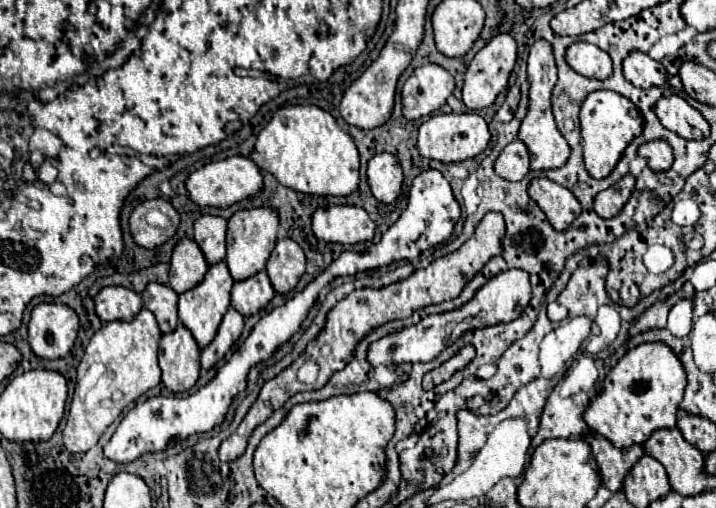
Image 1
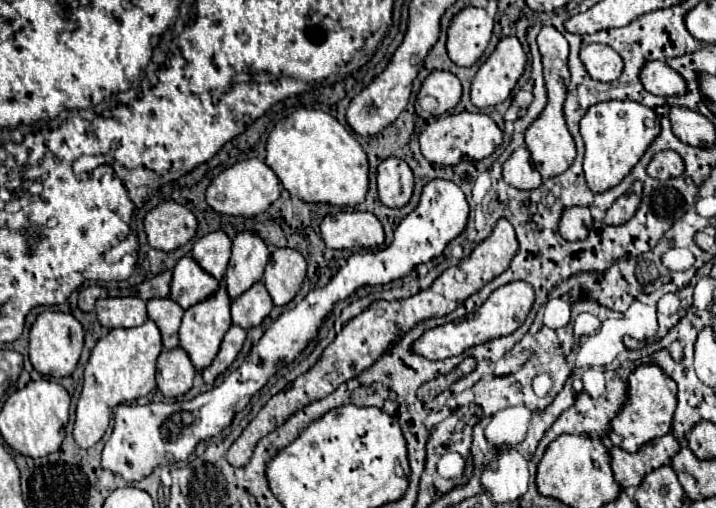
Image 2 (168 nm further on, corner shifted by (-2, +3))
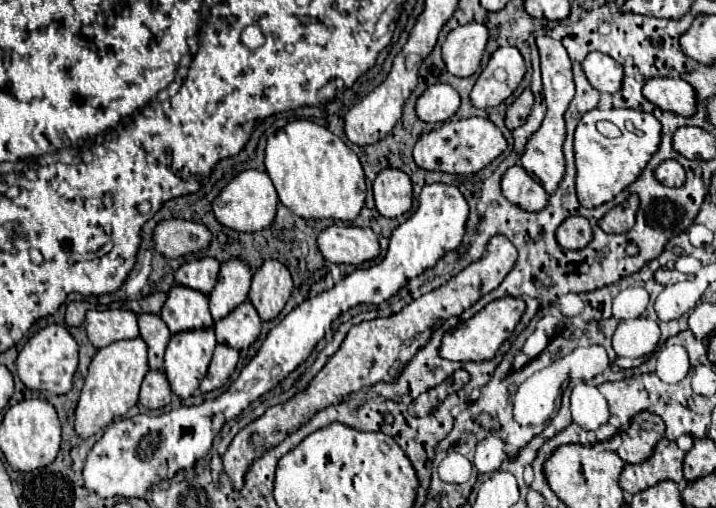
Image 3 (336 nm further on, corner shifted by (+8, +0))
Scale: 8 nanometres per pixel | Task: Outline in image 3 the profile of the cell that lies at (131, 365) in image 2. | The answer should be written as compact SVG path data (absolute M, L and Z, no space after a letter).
M140 337L114 341L112 345L98 349L96 355L92 357L92 363L74 411L76 435L80 439L88 439L96 435L104 425L108 425L114 417L126 415L126 411L138 403L138 391L146 371L148 371L148 345Z

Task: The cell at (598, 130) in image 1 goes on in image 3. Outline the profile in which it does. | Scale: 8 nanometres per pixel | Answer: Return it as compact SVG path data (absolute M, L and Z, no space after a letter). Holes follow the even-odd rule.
M590 109L580 119L574 133L576 153L576 193L584 207L598 207L612 201L622 189L626 189L646 167L648 159L660 145L660 121L650 113L638 109ZM598 121L612 121L620 129L620 137L604 137L598 129Z

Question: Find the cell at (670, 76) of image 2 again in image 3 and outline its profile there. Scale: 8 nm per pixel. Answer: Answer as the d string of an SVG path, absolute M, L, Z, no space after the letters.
M652 77L644 83L644 97L664 111L672 111L684 117L694 115L694 89L684 79Z

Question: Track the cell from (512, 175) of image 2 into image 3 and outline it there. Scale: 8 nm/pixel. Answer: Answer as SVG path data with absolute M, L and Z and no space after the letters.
M520 165L508 167L502 175L502 193L510 203L526 211L540 211L548 201L548 193L542 189L542 185L534 181L532 175Z

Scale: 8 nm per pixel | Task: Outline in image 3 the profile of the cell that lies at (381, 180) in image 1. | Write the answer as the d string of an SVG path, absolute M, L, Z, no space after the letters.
M382 169L372 187L376 209L384 217L398 217L412 207L412 183L404 171Z

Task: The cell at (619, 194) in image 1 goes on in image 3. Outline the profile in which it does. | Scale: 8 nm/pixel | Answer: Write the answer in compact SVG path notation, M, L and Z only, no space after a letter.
M632 195L626 203L612 207L600 219L600 229L606 233L626 233L634 225L636 209L638 209L638 199L636 199L636 195Z

